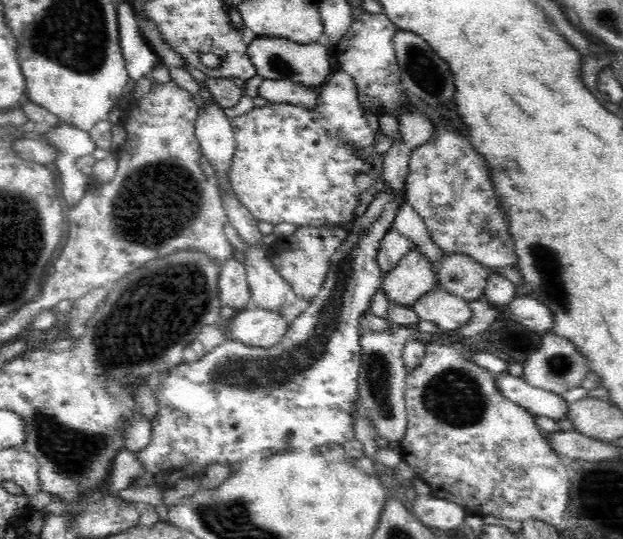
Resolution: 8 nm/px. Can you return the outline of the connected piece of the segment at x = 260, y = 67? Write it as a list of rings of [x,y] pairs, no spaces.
[[[256,35],[256,38],[249,42],[247,53],[256,73],[264,79],[290,79],[318,90],[327,82],[333,71],[329,58],[332,49],[324,44],[323,39],[310,44],[300,44],[284,37]]]

